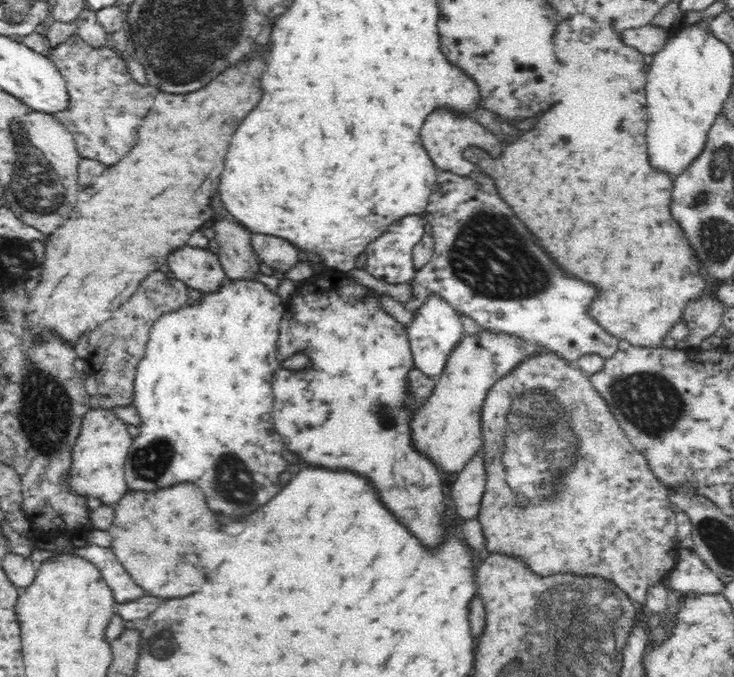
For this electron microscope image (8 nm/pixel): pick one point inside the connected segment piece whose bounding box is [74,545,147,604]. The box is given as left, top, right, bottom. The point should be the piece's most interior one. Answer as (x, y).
(124, 589)

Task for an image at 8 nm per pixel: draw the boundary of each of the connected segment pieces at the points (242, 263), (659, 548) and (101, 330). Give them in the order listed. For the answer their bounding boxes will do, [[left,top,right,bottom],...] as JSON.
[[212,218,261,280],[478,350,680,605],[87,272,193,409]]

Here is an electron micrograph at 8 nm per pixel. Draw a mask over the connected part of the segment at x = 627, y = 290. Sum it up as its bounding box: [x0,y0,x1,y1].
[465,6,705,347]

